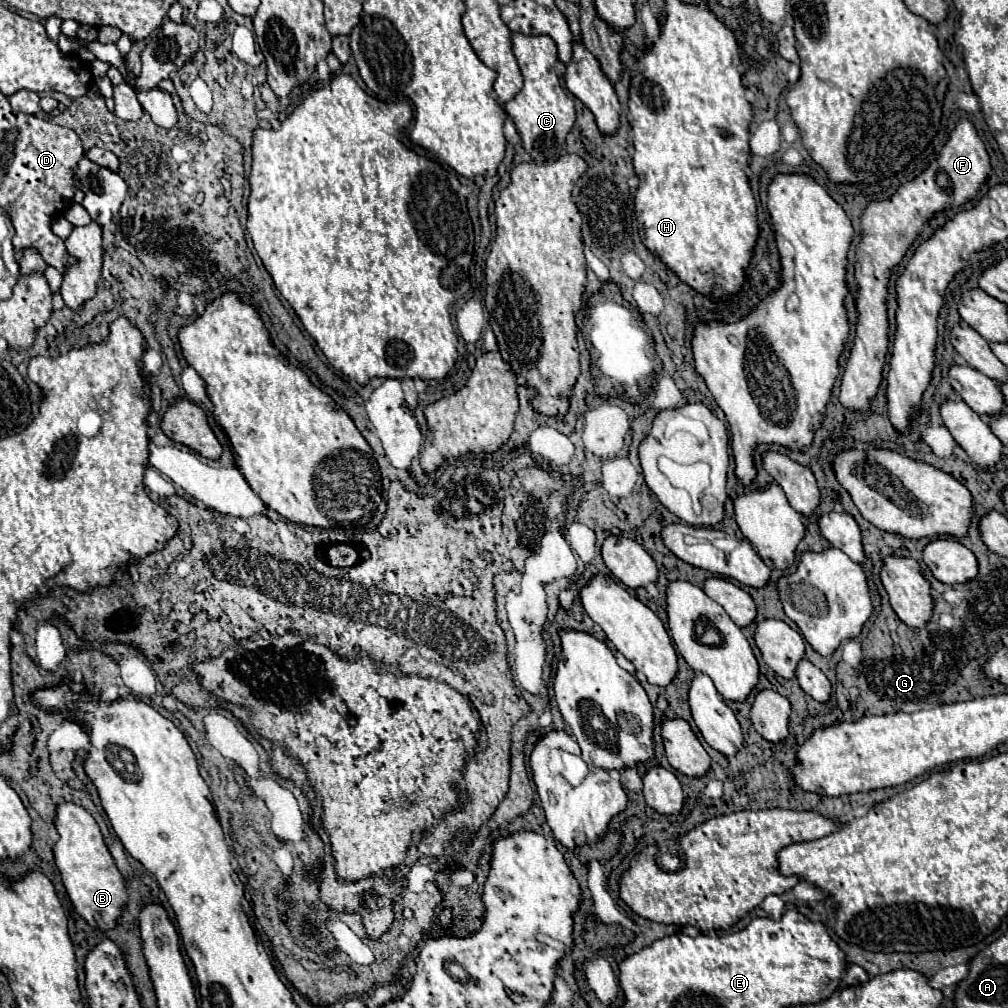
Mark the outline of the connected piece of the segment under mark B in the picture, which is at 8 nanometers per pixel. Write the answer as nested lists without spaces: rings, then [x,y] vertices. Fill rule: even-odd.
[[[61,803],[55,827],[59,833],[59,841],[55,843],[53,853],[73,907],[93,929],[113,929],[127,903],[127,891],[125,879],[115,867],[97,821],[83,807],[75,803]]]

